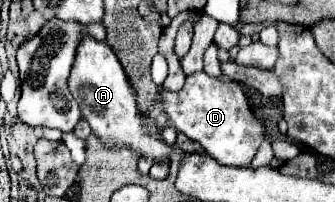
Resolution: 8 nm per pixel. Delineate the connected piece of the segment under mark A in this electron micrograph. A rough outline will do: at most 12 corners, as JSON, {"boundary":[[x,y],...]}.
{"boundary":[[88,34],[68,88],[106,146],[156,162],[172,146],[138,112],[124,68]]}

